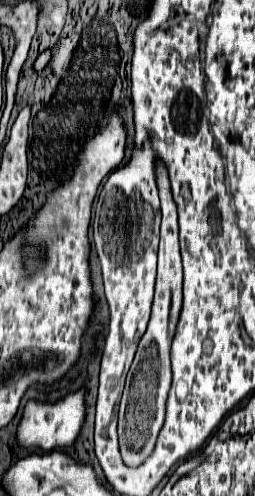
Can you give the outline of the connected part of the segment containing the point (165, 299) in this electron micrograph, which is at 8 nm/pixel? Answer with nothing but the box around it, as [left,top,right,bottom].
[119,158,183,468]

